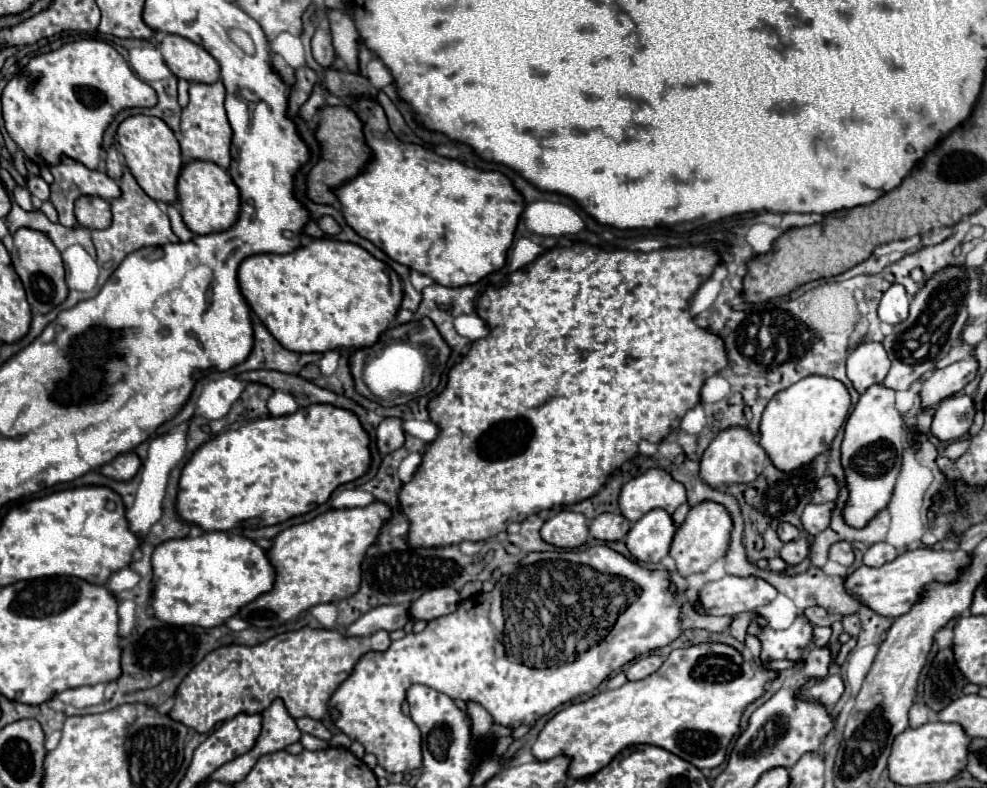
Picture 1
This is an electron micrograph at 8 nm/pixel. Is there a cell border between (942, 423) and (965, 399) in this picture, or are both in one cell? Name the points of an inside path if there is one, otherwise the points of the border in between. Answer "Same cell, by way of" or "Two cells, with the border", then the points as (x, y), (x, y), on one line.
Same cell, by way of (949, 407)

